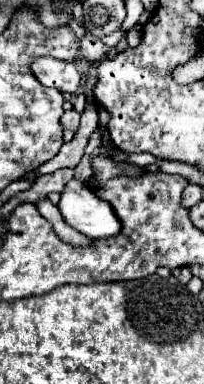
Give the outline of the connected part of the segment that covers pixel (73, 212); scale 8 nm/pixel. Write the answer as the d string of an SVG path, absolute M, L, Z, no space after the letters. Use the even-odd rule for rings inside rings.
M76 178L66 184L58 208L64 220L88 238L100 240L122 232L122 222L114 208L106 200L100 200L88 184Z

